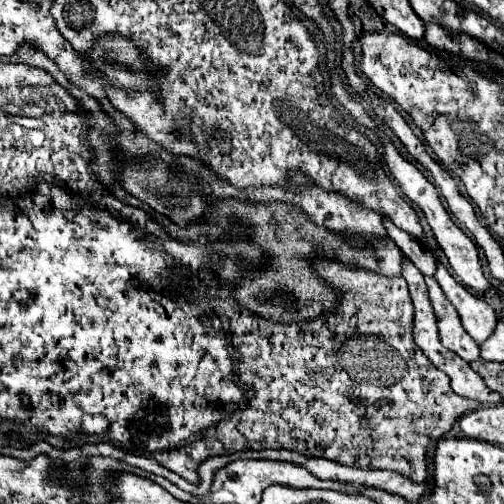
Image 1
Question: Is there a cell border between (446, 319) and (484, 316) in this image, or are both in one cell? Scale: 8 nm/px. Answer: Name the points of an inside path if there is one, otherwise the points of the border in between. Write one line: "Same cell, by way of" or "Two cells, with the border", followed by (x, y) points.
Two cells, with the border (433, 276), (439, 283), (447, 300), (451, 302), (457, 314), (459, 314), (460, 323), (462, 323), (464, 331), (467, 331), (467, 334), (478, 345)

